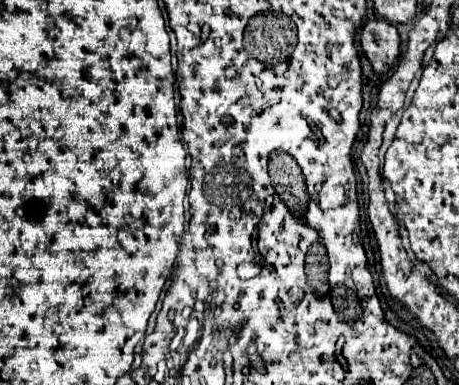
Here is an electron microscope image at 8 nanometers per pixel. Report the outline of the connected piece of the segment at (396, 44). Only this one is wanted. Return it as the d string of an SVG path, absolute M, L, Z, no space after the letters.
M370 19L364 23L360 33L360 47L372 69L382 75L398 61L400 55L400 35L394 25L384 19Z

